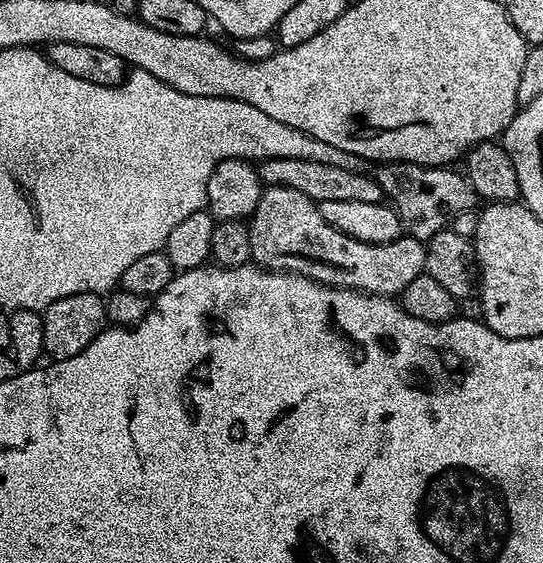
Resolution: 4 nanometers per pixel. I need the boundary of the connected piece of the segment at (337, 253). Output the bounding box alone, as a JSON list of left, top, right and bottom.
[249,186,426,296]

